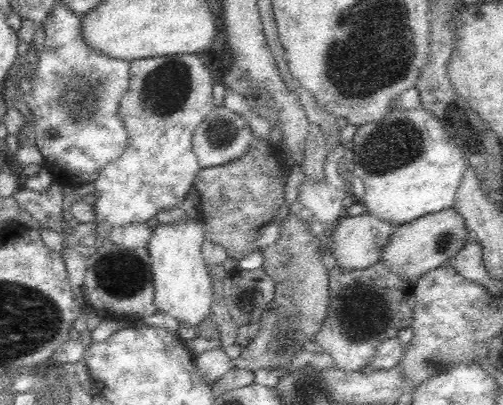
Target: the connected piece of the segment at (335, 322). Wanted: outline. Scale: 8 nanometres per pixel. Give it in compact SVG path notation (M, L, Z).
M381 260L367 270L344 271L335 266L328 275L327 315L313 339L321 346L321 353L333 358L334 366L345 372L360 371L371 364L383 341L397 337L401 329L411 327L416 302L412 294L415 284L390 271Z

